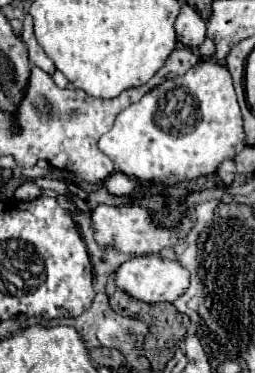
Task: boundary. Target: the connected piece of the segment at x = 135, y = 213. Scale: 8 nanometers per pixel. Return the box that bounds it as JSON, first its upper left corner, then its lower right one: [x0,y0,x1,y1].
[93,205,191,253]

